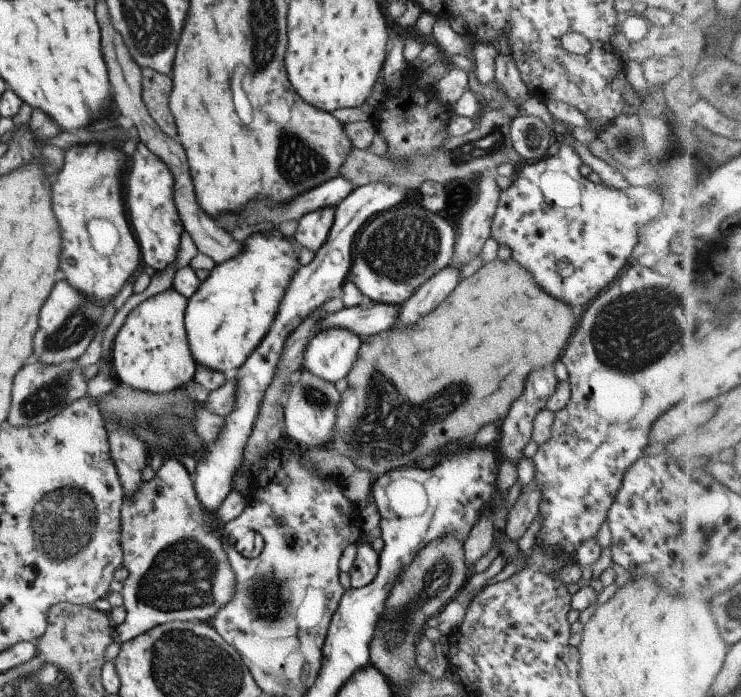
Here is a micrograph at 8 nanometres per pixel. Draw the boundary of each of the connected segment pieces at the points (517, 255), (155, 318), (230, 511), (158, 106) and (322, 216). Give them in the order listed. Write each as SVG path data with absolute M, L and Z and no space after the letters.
M569 135L566 137L558 142L559 150L554 156L545 156L534 163L523 163L511 186L499 193L489 236L499 246L505 245L511 250L512 261L527 270L537 286L579 312L631 262L629 255L638 242L638 233L649 222L671 214L676 194L666 194L649 186L629 186L616 190L602 182L590 182L579 174L581 160L573 150L573 140Z
M169 288L143 300L127 314L110 347L110 364L118 383L136 391L157 394L192 380L195 362L191 362L193 358L183 328L186 306L186 298Z
M173 458L163 460L154 478L139 484L133 496L123 496L119 510L119 544L123 551L122 566L127 570L120 591L125 618L121 624L111 623L112 642L131 640L167 621L199 620L208 623L217 609L227 604L231 596L235 596L235 572L231 572L231 566L223 552L221 529L226 522L237 518L245 505L245 498L231 489L215 514L207 512L195 496L195 488L187 471Z
M145 67L141 69L141 100L147 112L151 114L157 128L167 136L175 138L175 122L171 120L167 108L167 96L171 92L171 80L165 74L157 74L155 70Z
M325 206L325 208L319 208L315 212L305 214L299 220L299 226L297 226L297 232L293 234L293 240L299 246L315 252L329 236L329 230L333 226L333 210L335 210L335 206Z

